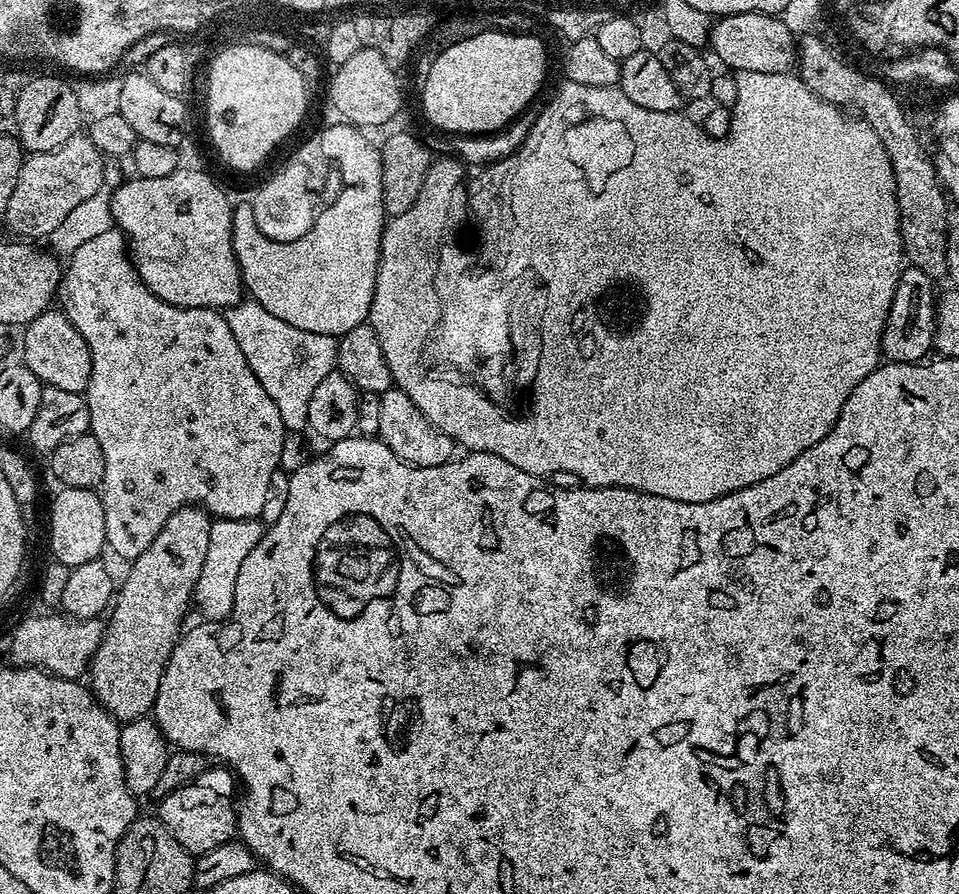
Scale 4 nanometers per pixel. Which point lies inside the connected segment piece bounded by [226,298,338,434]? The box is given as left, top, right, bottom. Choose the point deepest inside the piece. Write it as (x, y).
(290, 363)

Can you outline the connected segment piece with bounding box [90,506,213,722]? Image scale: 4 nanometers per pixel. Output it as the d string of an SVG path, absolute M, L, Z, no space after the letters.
M199 506L178 509L166 520L166 526L158 530L158 538L154 538L154 542L150 542L150 546L146 546L146 550L142 550L142 554L138 554L138 558L127 565L128 573L121 584L119 581L118 591L110 608L112 621L107 621L104 637L90 665L92 695L117 722L143 720L156 707L162 674L182 635L185 627L184 615L188 612L188 604L190 608L193 603L196 583L202 574L202 565L206 562L212 522L213 517Z

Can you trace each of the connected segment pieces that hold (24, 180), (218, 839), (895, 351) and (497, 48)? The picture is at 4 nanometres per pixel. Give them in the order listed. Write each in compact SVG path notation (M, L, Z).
M86 134L72 136L58 150L31 153L18 174L10 206L6 206L6 227L16 235L13 237L28 242L39 241L39 236L48 238L76 206L105 187L105 167L106 158Z
M224 766L209 767L197 780L166 794L159 801L158 818L174 834L174 838L193 857L214 850L214 846L222 846L233 839L238 832L238 808L227 797L238 788L233 773Z
M908 266L901 271L898 286L894 290L894 302L890 302L886 326L880 339L880 351L887 363L918 364L929 355L928 351L933 351L936 342L937 299L937 285L926 274L922 274L922 270Z
M483 30L477 31L476 36L465 35L460 48L452 48L448 56L435 58L431 61L428 73L424 76L424 112L428 115L428 120L436 128L445 128L443 131L448 134L492 134L495 128L500 128L503 124L508 124L536 95L540 92L540 87L544 84L544 44L536 36L525 34L516 40L508 40L508 36L487 36Z

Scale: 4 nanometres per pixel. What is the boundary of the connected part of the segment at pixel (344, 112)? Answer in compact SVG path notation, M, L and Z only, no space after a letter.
M360 47L354 58L342 62L335 69L332 81L327 81L328 100L341 121L356 125L361 130L380 128L388 124L400 112L404 96L400 93L397 69L387 64L382 54L374 48Z

